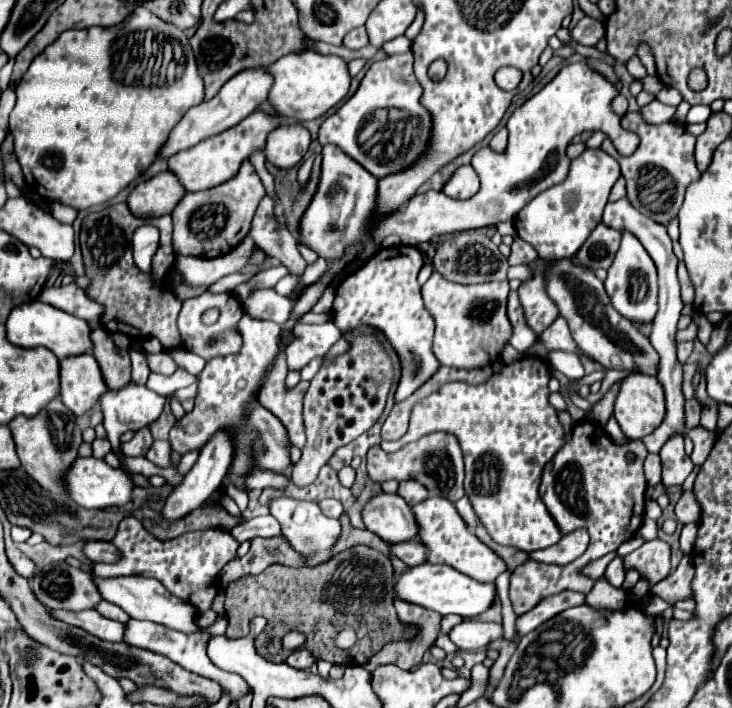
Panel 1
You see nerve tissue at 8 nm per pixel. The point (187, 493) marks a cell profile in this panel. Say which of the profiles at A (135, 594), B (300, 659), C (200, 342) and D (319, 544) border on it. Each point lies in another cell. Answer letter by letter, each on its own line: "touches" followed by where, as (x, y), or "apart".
A: apart
B: apart
C: apart
D: apart

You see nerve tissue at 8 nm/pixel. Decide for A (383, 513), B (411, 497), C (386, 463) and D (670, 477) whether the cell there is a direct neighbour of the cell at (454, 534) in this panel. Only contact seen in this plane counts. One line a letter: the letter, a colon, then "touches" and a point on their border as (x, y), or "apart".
A: touches (416, 522)
B: touches (420, 502)
C: touches (443, 497)
D: apart

